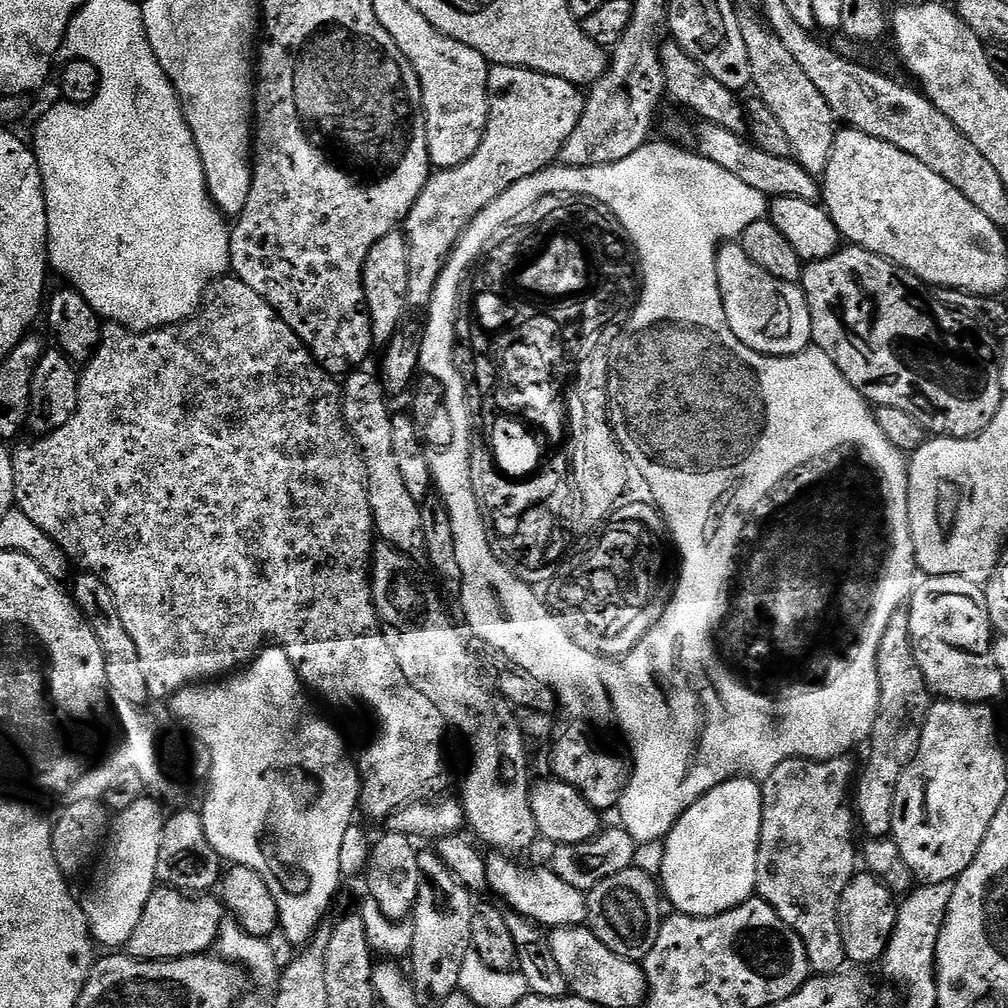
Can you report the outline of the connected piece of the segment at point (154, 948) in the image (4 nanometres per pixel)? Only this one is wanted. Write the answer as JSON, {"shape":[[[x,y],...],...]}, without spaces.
{"shape":[[[167,886],[152,889],[152,896],[142,910],[142,918],[138,926],[134,926],[134,934],[130,934],[126,945],[127,955],[135,960],[177,960],[187,956],[198,956],[209,951],[208,948],[220,939],[220,927],[226,922],[226,909],[219,899],[212,894],[192,895],[176,892]]]}

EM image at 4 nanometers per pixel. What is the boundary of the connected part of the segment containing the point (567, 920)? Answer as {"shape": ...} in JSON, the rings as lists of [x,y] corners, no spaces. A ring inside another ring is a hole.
{"shape":[[[492,854],[486,860],[488,888],[496,891],[512,907],[515,915],[524,916],[529,922],[548,930],[587,925],[588,897],[585,893],[562,882],[562,878],[558,878],[551,867],[544,866],[535,872],[532,868],[523,868],[516,860],[519,859],[508,854]]]}

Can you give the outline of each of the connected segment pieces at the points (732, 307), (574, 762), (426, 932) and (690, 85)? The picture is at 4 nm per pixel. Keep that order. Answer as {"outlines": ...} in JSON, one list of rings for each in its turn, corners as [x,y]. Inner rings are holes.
{"outlines":[[[[738,242],[721,247],[716,255],[716,269],[726,322],[750,350],[758,350],[764,356],[797,356],[812,344],[810,310],[800,284],[782,282],[766,274],[762,266],[754,266]]],[[[576,732],[573,736],[564,736],[552,748],[552,772],[557,780],[566,782],[586,798],[586,802],[597,812],[607,814],[619,805],[622,794],[628,785],[630,764],[627,759],[615,756],[604,748],[599,748],[594,741],[582,733]]],[[[421,851],[418,855],[420,885],[416,905],[412,908],[412,972],[410,983],[417,1001],[421,1005],[449,1000],[460,988],[460,968],[473,951],[471,940],[471,918],[474,917],[473,893],[458,882],[435,851]]],[[[671,38],[665,39],[660,45],[660,61],[664,63],[664,90],[669,101],[672,99],[674,103],[697,112],[701,121],[722,126],[738,136],[747,133],[748,122],[742,100],[736,97],[739,95],[733,89],[722,86],[722,82],[718,82],[718,78],[708,73],[693,56],[686,54],[680,44]]]]}

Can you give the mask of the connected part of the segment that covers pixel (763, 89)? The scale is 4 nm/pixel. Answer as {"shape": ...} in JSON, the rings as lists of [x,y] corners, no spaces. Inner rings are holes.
{"shape":[[[752,10],[741,11],[739,18],[742,42],[746,45],[746,58],[750,58],[752,84],[760,91],[757,92],[758,98],[770,106],[770,114],[774,114],[782,130],[786,130],[794,159],[811,176],[823,177],[838,131],[835,114],[830,110],[826,98],[822,98],[818,86],[810,82],[806,70],[794,62],[794,54],[786,50],[784,43],[772,33],[767,23]]]}

